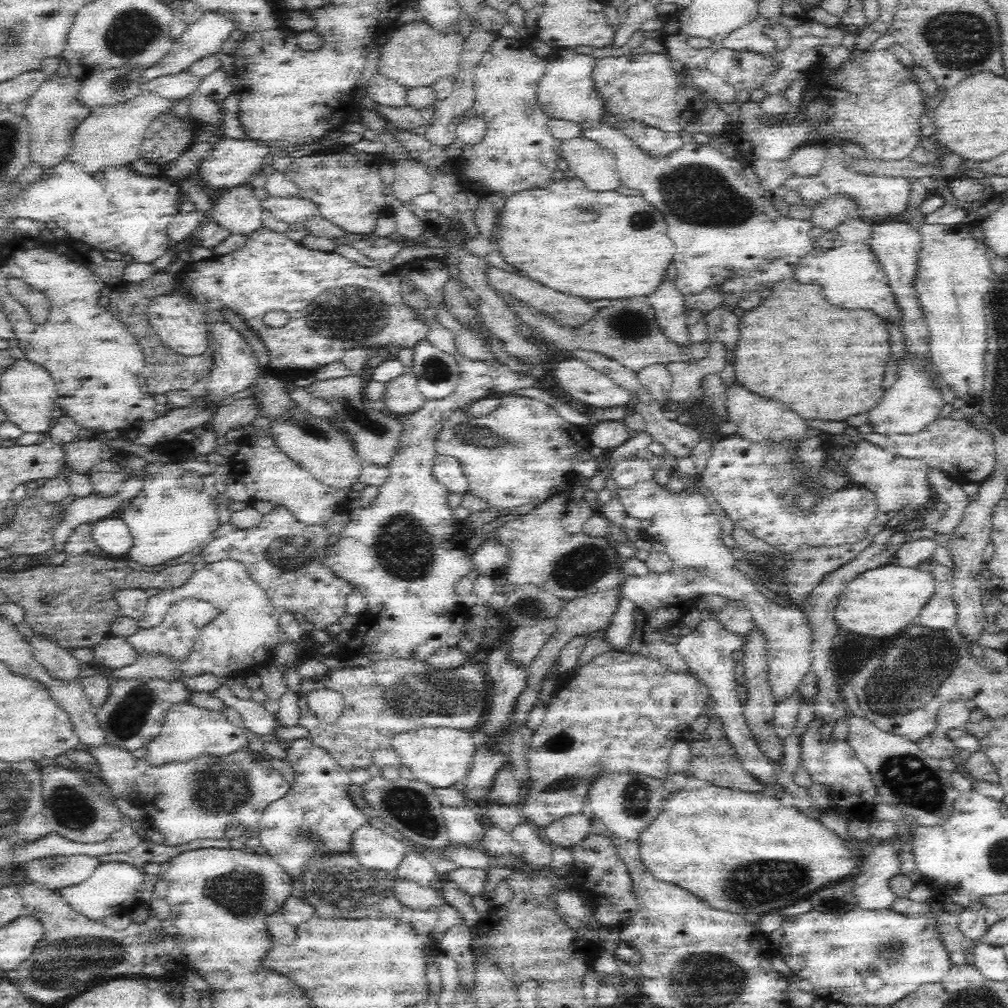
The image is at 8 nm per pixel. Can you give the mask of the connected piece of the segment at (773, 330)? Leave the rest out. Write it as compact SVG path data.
M794 277L774 284L772 286L772 294L758 308L746 312L739 318L739 332L740 340L738 340L738 346L735 346L732 356L729 357L729 360L734 365L737 382L746 390L750 390L750 392L754 390L762 398L772 398L772 400L782 402L784 406L788 406L790 410L794 410L796 414L800 414L806 420L816 420L816 418L818 420L846 420L850 416L856 416L856 414L862 414L862 412L868 412L868 410L876 408L880 404L880 400L882 400L882 394L884 394L882 378L884 378L884 368L886 368L888 358L890 358L888 330L884 328L880 318L874 312L870 312L870 310L842 310L842 308L836 308L836 306L828 304L824 300L822 288L816 286L816 284L798 284Z

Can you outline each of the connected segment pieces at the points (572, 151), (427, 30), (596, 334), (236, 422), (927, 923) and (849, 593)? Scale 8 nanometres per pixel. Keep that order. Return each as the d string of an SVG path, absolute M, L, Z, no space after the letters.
M580 136L563 141L560 153L567 168L588 186L588 190L615 191L621 185L616 155L601 144Z
M420 17L410 24L404 24L389 35L378 60L377 72L407 89L431 87L441 78L454 77L459 71L465 44L460 32L460 27L447 33L439 32Z
M497 291L499 297L507 304L507 307L516 313L518 320L526 326L538 332L543 340L551 342L558 348L581 348L592 350L607 356L610 360L616 360L624 367L638 372L653 364L668 364L668 362L696 362L704 360L710 350L710 342L690 342L688 346L678 346L664 336L663 330L655 321L656 313L647 301L636 302L636 300L616 299L614 304L606 308L598 308L598 312L586 320L580 328L571 329L564 325L555 323L552 319L545 317L535 308L508 295Z
M247 395L246 398L236 396L215 411L207 425L207 430L212 430L217 437L224 436L233 428L251 424L259 416L256 397L252 397L252 395Z
M856 907L845 913L838 912L820 912L818 909L812 909L810 912L799 914L797 917L790 917L782 923L782 942L776 949L778 956L782 957L788 967L792 969L792 973L797 975L798 980L808 980L814 987L813 992L820 998L825 998L827 1001L839 1002L848 1007L860 1005L860 1007L888 1007L898 1003L898 1000L908 996L910 992L924 987L926 984L938 983L946 977L946 974L953 968L950 960L950 953L946 950L942 936L938 929L938 922L934 917L910 917L894 909L882 910L864 910Z
M890 563L859 574L842 592L834 610L834 620L840 628L864 636L892 636L906 626L916 624L924 606L935 593L933 576L922 569L904 568Z

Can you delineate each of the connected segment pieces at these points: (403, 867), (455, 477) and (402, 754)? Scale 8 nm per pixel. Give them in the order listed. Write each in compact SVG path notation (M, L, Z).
M410 851L404 855L394 876L396 878L414 881L422 887L437 885L440 876L434 867L435 864L430 863L422 855Z
M437 455L433 461L433 476L452 496L461 497L467 493L465 472L456 458Z
M422 727L394 735L391 746L398 753L402 765L410 768L412 779L435 789L448 788L456 782L464 782L475 760L477 737L462 729Z

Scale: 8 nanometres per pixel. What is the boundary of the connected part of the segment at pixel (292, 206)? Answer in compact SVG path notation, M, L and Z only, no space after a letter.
M298 196L292 198L267 197L261 200L264 211L268 211L276 220L288 224L306 222L311 216L319 214L317 206L311 201Z

